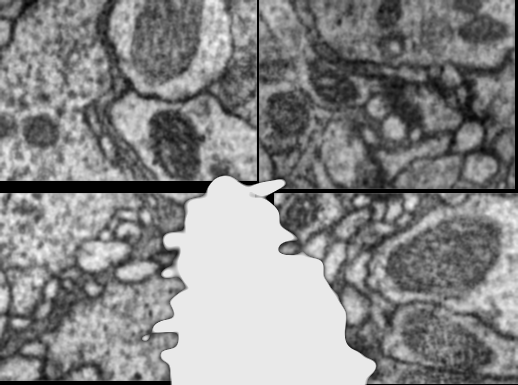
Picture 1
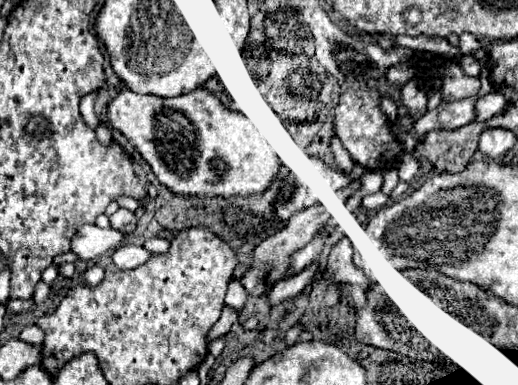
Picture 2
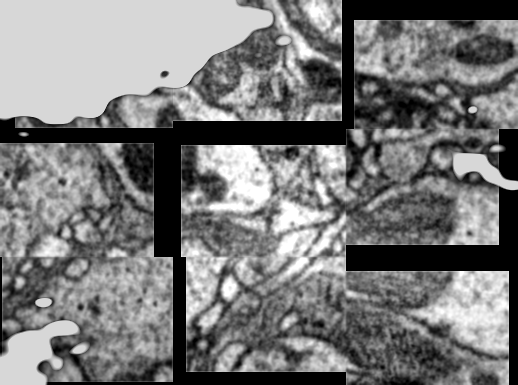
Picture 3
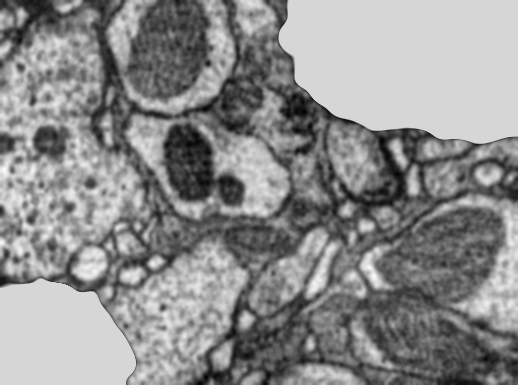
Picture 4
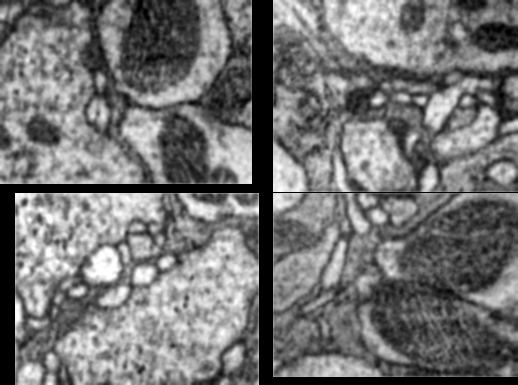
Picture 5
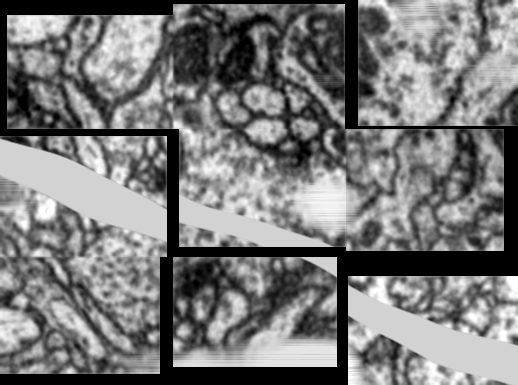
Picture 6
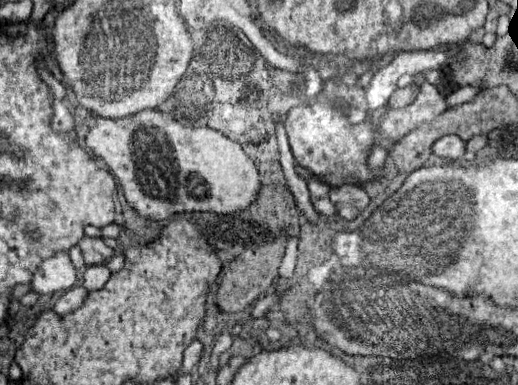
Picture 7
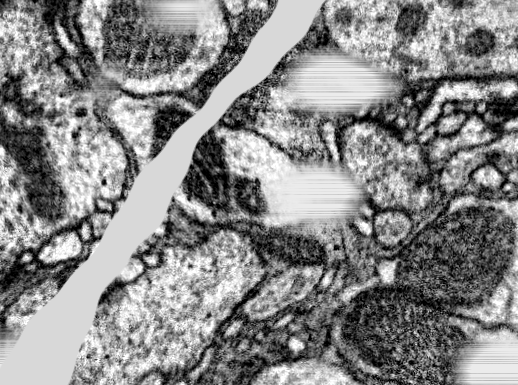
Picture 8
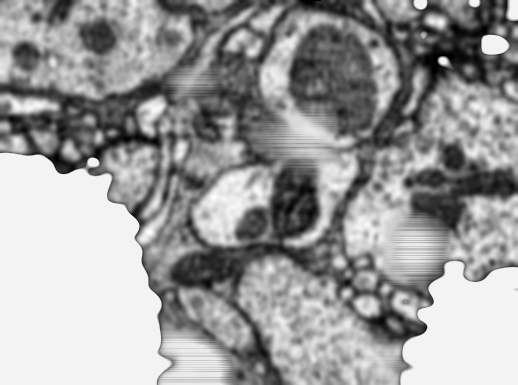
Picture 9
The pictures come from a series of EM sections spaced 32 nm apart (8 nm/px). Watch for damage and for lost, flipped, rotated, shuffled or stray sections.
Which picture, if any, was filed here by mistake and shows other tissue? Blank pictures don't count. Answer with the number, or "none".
6

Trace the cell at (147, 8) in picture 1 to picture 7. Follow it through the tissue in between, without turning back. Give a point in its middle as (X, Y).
(122, 46)

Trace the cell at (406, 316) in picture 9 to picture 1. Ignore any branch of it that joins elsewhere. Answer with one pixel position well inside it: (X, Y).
(94, 257)

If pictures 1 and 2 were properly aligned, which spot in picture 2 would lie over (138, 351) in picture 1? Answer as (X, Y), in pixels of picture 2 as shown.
(134, 338)

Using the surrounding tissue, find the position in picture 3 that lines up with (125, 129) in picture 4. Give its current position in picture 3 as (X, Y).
(122, 106)

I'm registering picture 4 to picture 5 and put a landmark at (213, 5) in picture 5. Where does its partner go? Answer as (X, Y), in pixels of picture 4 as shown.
(221, 14)

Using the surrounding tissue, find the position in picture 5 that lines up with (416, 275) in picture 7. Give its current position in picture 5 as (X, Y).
(460, 291)

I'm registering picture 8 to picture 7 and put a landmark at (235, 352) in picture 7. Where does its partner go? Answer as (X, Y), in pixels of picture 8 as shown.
(253, 356)

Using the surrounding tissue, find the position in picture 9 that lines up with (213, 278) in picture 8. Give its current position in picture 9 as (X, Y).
(286, 305)

